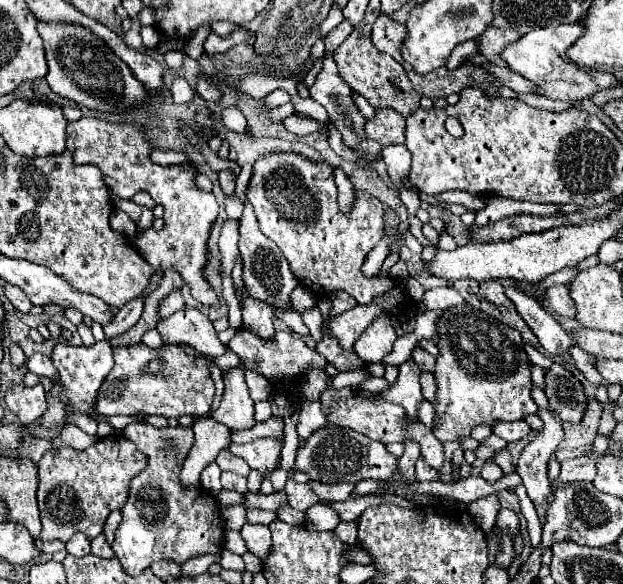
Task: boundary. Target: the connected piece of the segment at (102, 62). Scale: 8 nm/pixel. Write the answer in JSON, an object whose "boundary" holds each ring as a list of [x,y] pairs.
{"boundary":[[[36,23],[40,37],[44,39],[48,73],[46,81],[54,93],[76,101],[94,111],[122,111],[134,103],[146,101],[148,93],[144,85],[132,77],[134,73],[128,69],[124,61],[106,45],[102,45],[100,37],[94,37],[90,29],[82,29],[80,25],[66,23]]]}

